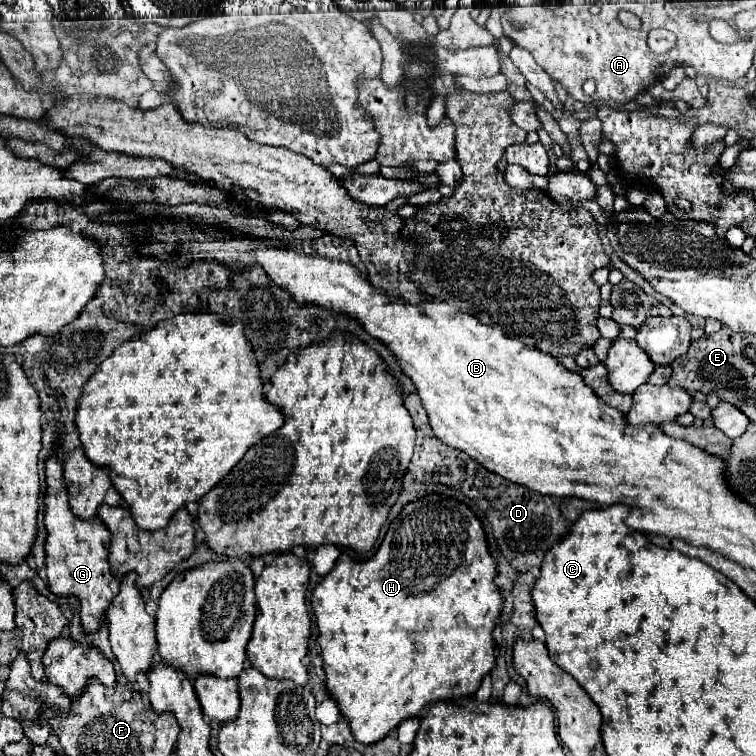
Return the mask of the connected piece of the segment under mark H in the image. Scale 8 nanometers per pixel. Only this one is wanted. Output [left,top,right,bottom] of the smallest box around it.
[310,494,502,744]

